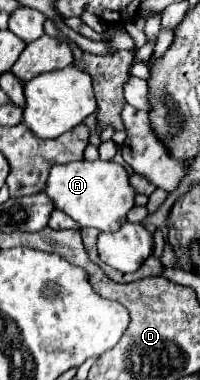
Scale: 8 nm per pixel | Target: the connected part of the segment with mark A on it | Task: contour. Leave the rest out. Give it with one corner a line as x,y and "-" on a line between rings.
69,162
51,168
45,190
53,206
67,216
71,216
81,228
91,226
101,232
115,232
127,222
127,212
133,208
133,188
129,186
129,176
121,164
115,162

